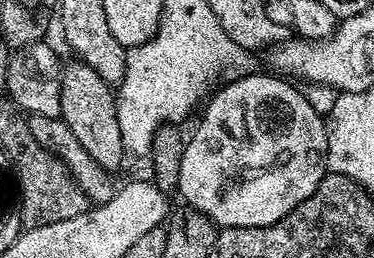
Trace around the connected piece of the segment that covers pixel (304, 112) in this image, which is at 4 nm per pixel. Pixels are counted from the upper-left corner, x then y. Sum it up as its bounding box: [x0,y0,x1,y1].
[177,74,327,228]

